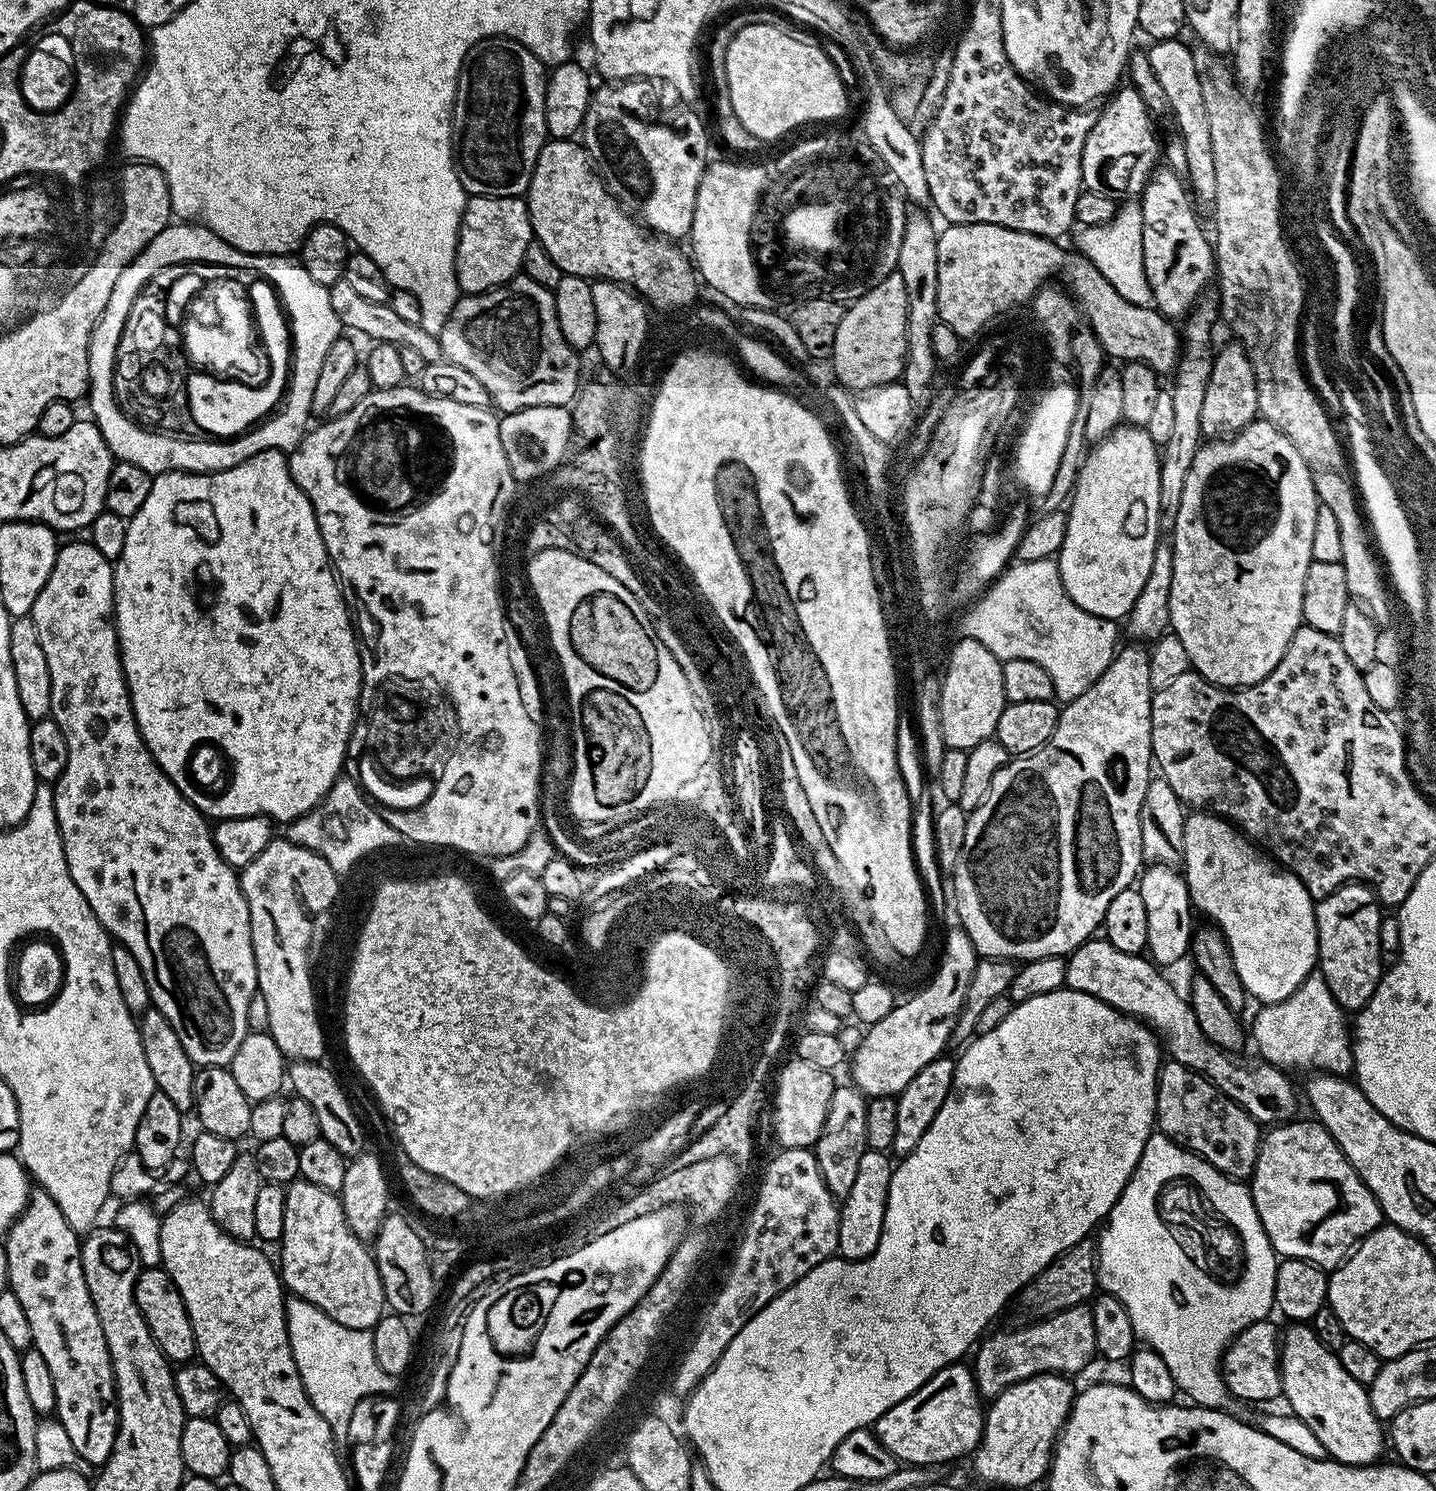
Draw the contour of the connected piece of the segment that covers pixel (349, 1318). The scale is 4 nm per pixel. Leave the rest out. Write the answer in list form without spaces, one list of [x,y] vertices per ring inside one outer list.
[[[301,1179],[287,1185],[286,1222],[278,1248],[280,1248],[280,1260],[278,1259],[280,1279],[292,1296],[318,1306],[318,1310],[334,1318],[334,1322],[342,1322],[342,1326],[351,1328],[371,1330],[376,1327],[381,1316],[385,1315],[384,1287],[378,1274],[375,1255],[370,1251],[369,1245],[358,1239],[350,1230],[337,1193],[327,1192],[322,1190],[322,1186],[314,1186]]]

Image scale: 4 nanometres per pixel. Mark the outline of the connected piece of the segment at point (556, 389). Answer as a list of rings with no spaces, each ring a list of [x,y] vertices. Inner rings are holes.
[[[517,274],[508,283],[491,288],[489,292],[461,295],[439,338],[444,360],[474,374],[489,392],[491,403],[501,413],[518,412],[527,407],[568,406],[576,399],[581,387],[581,357],[577,349],[572,348],[566,338],[562,338],[556,297],[526,275]]]

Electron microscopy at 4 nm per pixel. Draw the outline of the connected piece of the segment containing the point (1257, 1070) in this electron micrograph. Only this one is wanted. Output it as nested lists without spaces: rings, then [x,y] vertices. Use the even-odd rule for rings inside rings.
[[[1093,938],[1068,953],[1064,987],[1090,994],[1111,1008],[1117,1008],[1147,1024],[1162,1037],[1163,1047],[1171,1059],[1202,1074],[1214,1086],[1218,1086],[1222,1094],[1238,1102],[1238,1106],[1242,1106],[1242,1110],[1246,1110],[1246,1114],[1250,1114],[1257,1124],[1275,1126],[1291,1121],[1297,1115],[1296,1092],[1284,1077],[1287,1075],[1267,1062],[1243,1064],[1232,1057],[1235,1055],[1231,1051],[1210,1042],[1194,1018],[1191,1003],[1160,972],[1163,971],[1147,955],[1126,954],[1126,950],[1118,950],[1118,946],[1106,938]]]

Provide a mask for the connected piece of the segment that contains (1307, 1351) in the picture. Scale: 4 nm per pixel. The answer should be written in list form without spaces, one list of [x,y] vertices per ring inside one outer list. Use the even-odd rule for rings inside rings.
[[[1292,1322],[1287,1327],[1288,1329],[1283,1329],[1280,1341],[1280,1391],[1283,1399],[1288,1399],[1288,1404],[1292,1407],[1289,1408],[1291,1415],[1297,1416],[1299,1420],[1306,1422],[1306,1426],[1310,1426],[1310,1430],[1314,1430],[1321,1449],[1338,1463],[1350,1466],[1377,1463],[1383,1457],[1380,1455],[1384,1448],[1386,1452],[1386,1428],[1370,1406],[1367,1387],[1354,1382],[1354,1378],[1350,1378],[1350,1374],[1342,1370],[1339,1355],[1327,1348],[1307,1323]]]

